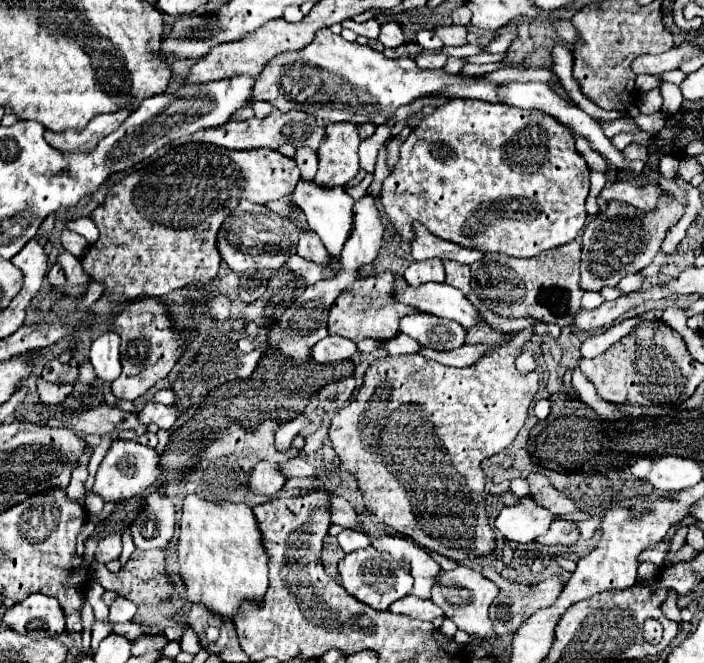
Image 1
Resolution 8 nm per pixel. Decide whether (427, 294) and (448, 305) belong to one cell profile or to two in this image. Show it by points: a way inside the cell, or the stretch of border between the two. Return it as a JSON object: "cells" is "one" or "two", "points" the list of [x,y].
{"cells":"one","points":[[440,294]]}

